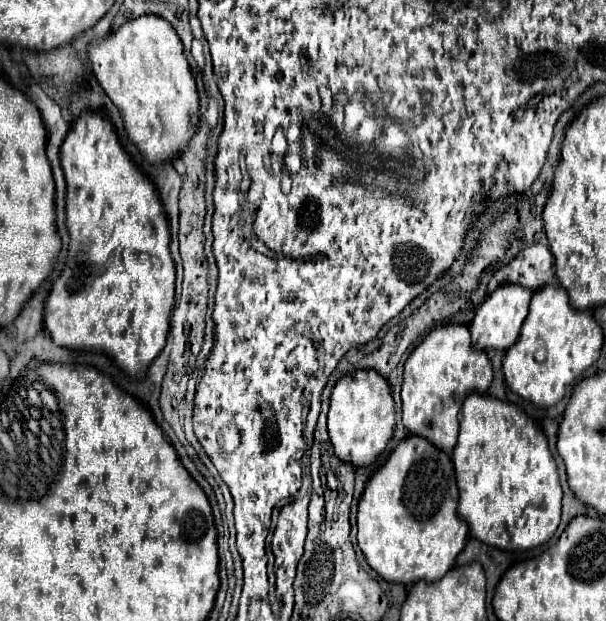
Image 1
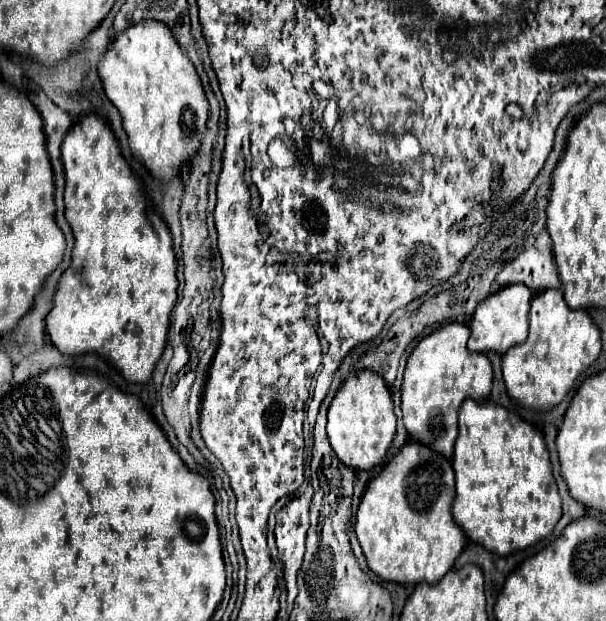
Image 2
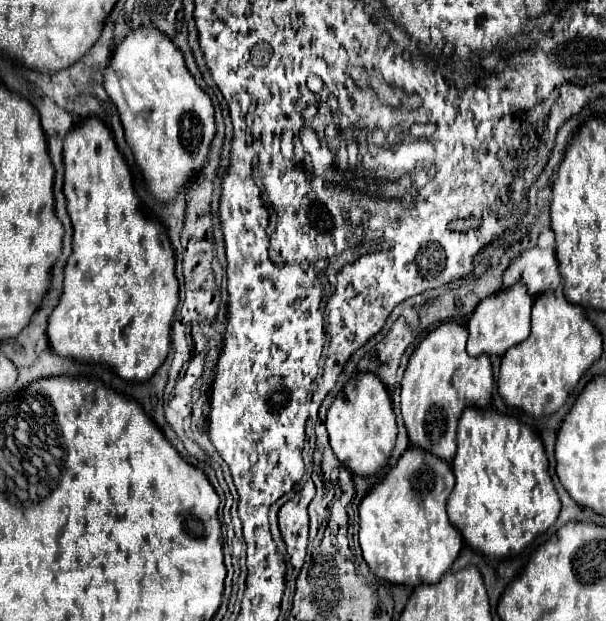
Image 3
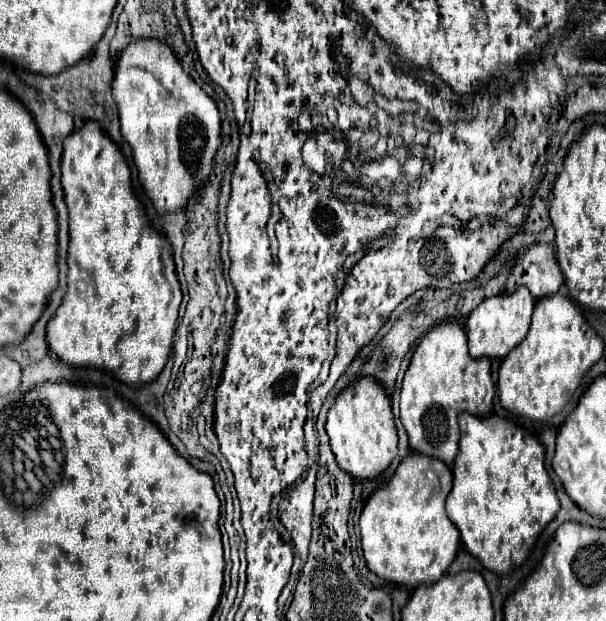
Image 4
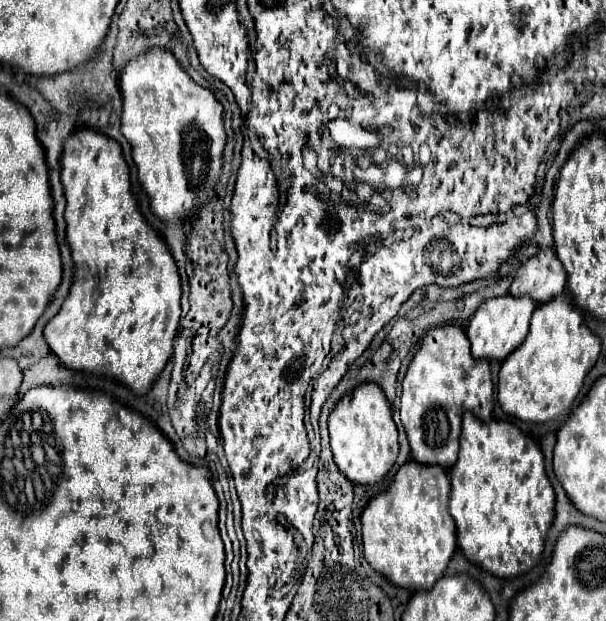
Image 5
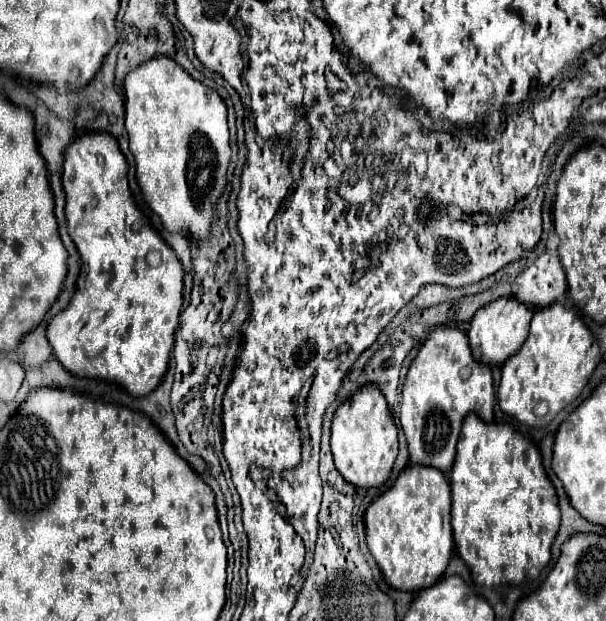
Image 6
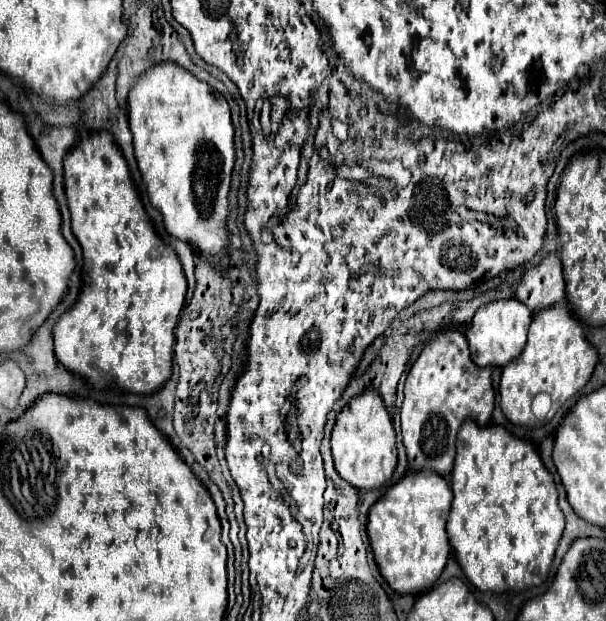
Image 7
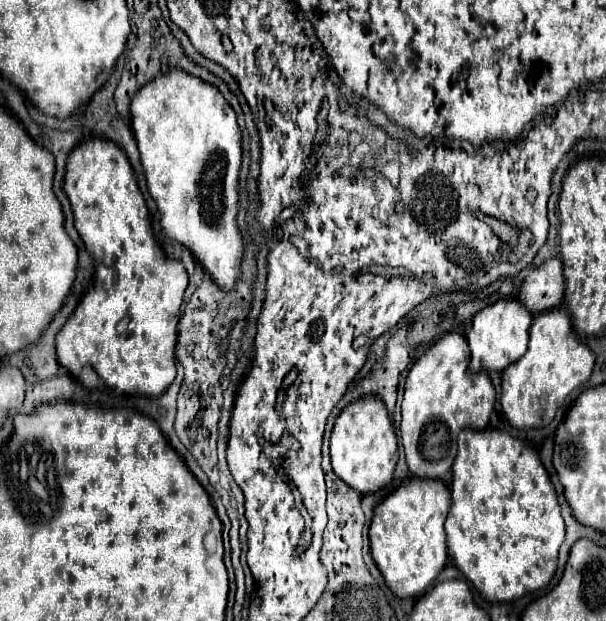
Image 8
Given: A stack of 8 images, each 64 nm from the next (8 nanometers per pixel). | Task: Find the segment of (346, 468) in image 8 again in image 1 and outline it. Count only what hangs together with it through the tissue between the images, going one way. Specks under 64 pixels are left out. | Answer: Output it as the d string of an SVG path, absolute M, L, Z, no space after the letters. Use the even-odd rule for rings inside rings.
M356 370L342 376L330 396L328 434L334 454L352 464L368 466L386 450L396 426L396 410L388 382L374 370Z

